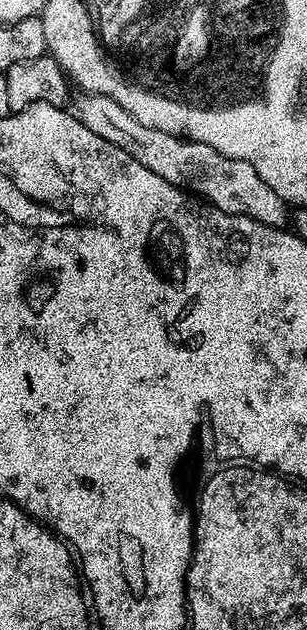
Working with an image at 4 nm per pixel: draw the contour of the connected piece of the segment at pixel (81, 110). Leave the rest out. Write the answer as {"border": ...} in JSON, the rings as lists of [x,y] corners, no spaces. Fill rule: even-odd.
{"border":[[[83,92],[80,95],[75,106],[73,102],[73,113],[79,122],[85,124],[89,132],[101,136],[101,140],[109,140],[109,144],[121,148],[121,152],[129,152],[137,164],[149,168],[149,172],[161,176],[161,180],[169,180],[169,184],[206,200],[216,210],[226,214],[243,214],[266,226],[283,228],[288,225],[288,203],[277,196],[277,192],[273,192],[273,188],[269,188],[261,176],[257,176],[257,168],[253,168],[253,164],[245,164],[245,160],[233,160],[209,148],[209,144],[184,140],[157,128],[145,128],[137,116],[104,94]]]}

